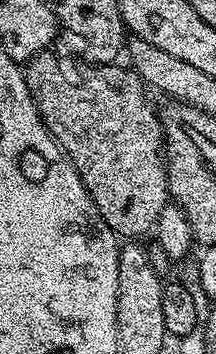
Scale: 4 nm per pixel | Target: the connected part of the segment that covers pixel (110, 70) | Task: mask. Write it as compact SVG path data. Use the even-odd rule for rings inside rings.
M47 50L33 56L25 65L24 71L26 81L28 82L28 90L32 94L34 105L38 108L40 118L46 124L46 129L54 136L54 141L58 143L58 147L65 152L66 157L72 162L76 174L80 174L80 182L84 182L84 186L88 190L92 202L98 207L98 213L101 214L103 222L114 231L115 237L142 238L138 236L144 235L149 228L151 231L157 225L158 219L160 218L160 210L164 210L164 206L170 200L170 191L168 190L168 182L166 181L166 157L164 155L162 122L159 109L157 107L153 108L150 105L149 94L151 95L151 93L148 91L148 85L138 77L137 72L131 70L129 67L126 67L127 69L118 68L119 65L117 63L91 67L92 70L87 76L82 76L80 69L65 68L61 63L65 64L53 51Z

